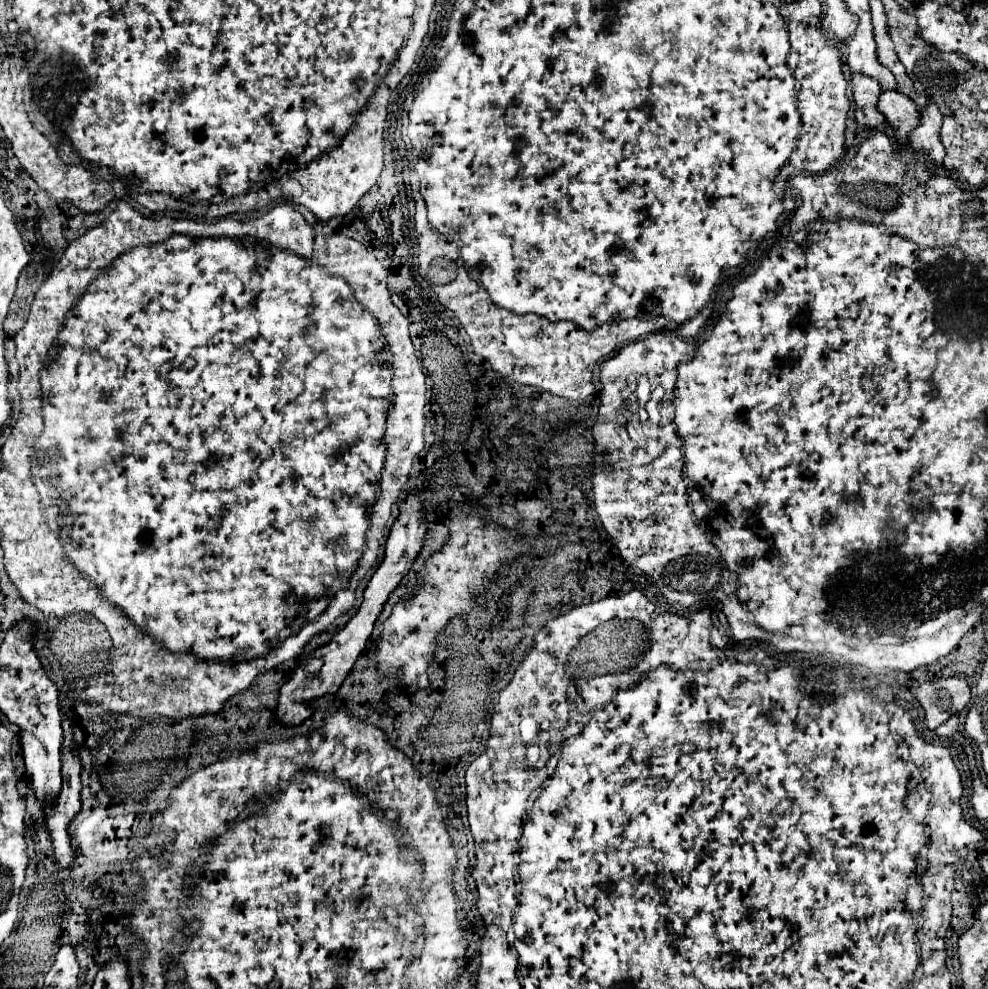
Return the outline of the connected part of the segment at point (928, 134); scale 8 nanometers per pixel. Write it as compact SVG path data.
M926 104L920 110L920 124L910 132L910 146L916 152L926 154L930 160L934 160L938 166L944 158L944 146L940 142L940 126L942 126L942 114L936 104Z

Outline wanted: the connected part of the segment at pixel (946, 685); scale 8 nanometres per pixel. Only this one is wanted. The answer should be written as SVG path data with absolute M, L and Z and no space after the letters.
M962 676L934 678L914 688L914 696L926 714L926 726L934 730L970 702L970 684Z

